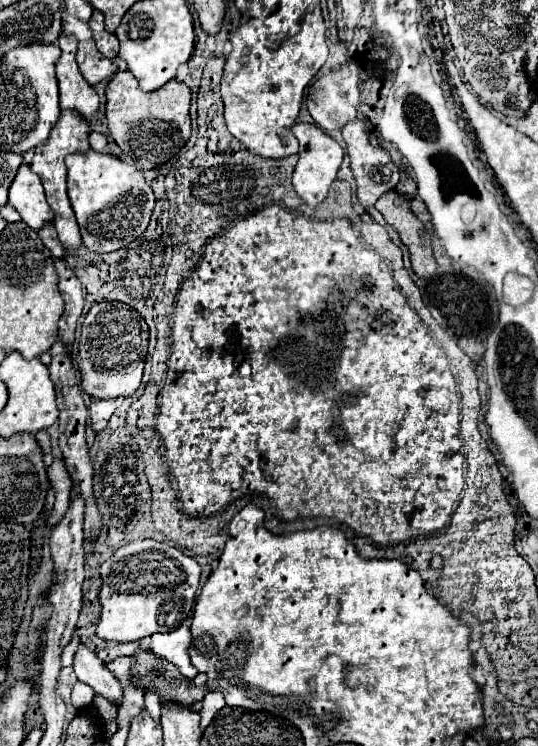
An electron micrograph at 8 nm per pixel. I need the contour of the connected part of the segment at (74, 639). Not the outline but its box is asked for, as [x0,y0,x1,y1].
[61,630,79,666]

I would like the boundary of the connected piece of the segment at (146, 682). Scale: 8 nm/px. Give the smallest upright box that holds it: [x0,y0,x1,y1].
[131,650,209,706]

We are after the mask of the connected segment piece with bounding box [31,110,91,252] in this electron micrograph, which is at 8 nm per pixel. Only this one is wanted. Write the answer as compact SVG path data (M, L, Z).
M65 110L61 112L57 124L53 126L49 138L45 144L39 144L35 148L35 156L31 160L31 170L41 178L45 194L47 194L47 202L55 212L55 228L59 232L59 240L61 244L67 248L67 252L73 252L73 248L77 248L77 244L81 242L79 236L79 226L73 214L73 208L69 204L69 196L67 196L67 186L65 186L65 176L67 176L67 168L65 168L65 156L75 154L75 152L87 152L89 150L89 124L85 122L85 118L81 120L81 116L77 116L77 112L73 110Z

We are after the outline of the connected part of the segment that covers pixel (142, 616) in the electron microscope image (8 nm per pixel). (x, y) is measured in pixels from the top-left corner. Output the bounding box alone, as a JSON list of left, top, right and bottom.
[97,540,201,642]

